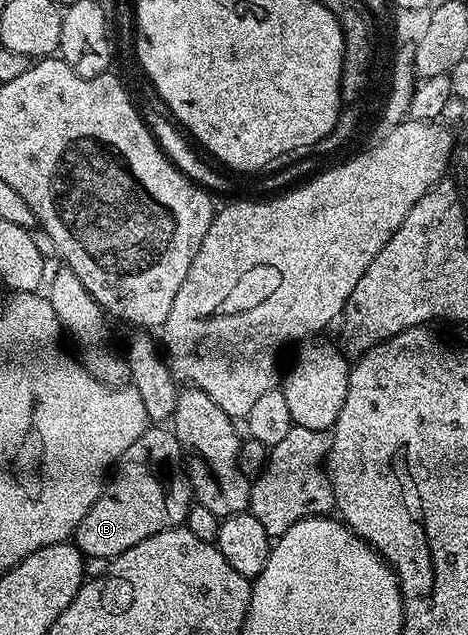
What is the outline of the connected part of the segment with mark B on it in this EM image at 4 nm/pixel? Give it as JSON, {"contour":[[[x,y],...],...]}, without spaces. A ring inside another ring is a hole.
{"contour":[[[166,426],[147,427],[146,432],[124,450],[92,510],[84,514],[74,531],[73,543],[78,545],[83,557],[113,558],[136,546],[136,542],[152,538],[152,534],[185,525],[192,499],[190,484],[182,469],[182,452],[183,445]]]}

